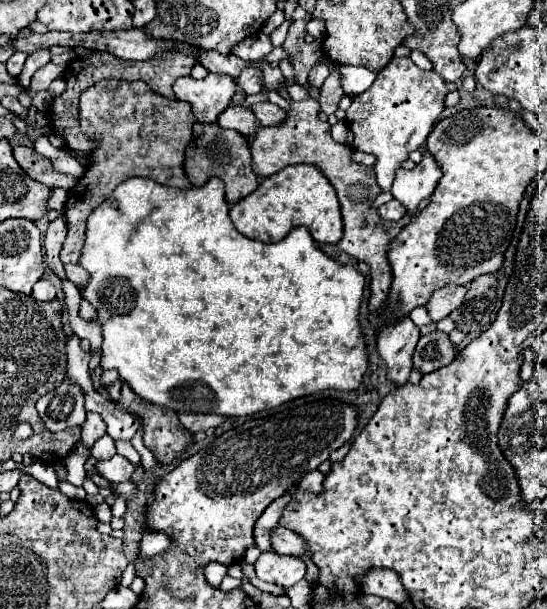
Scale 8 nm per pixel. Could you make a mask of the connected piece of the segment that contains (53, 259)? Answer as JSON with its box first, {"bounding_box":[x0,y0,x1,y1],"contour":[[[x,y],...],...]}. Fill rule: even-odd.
{"bounding_box":[45,217,65,279],"contour":[[[57,217],[49,223],[49,229],[45,233],[45,263],[58,276],[65,279],[63,263],[60,260],[61,245],[65,241],[65,219]]]}

